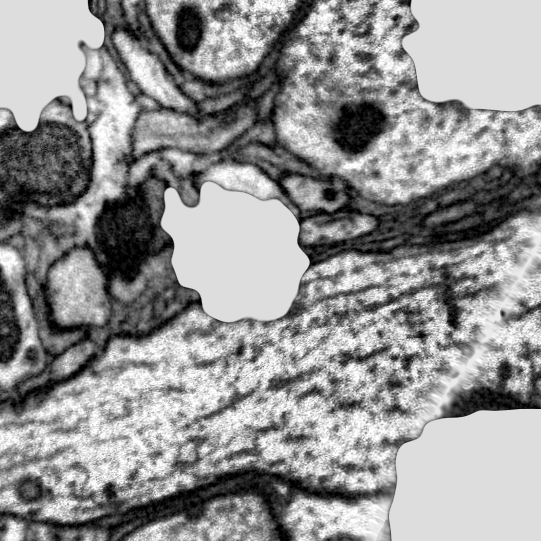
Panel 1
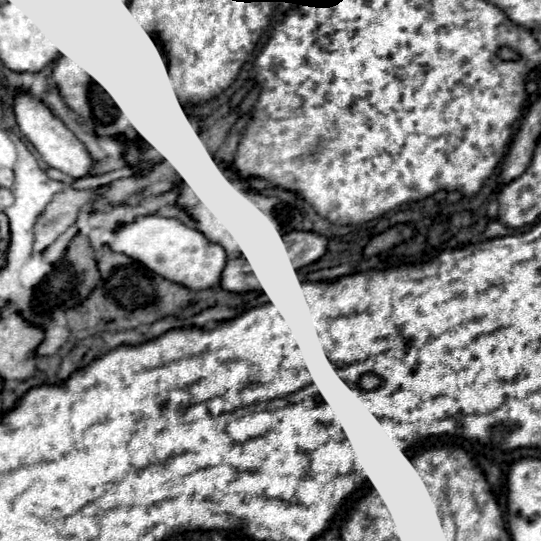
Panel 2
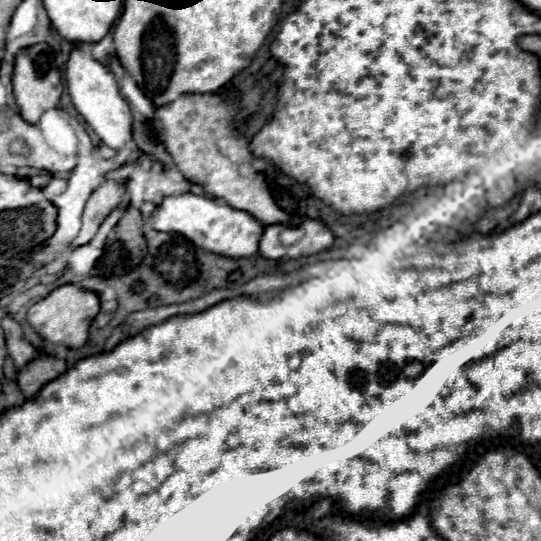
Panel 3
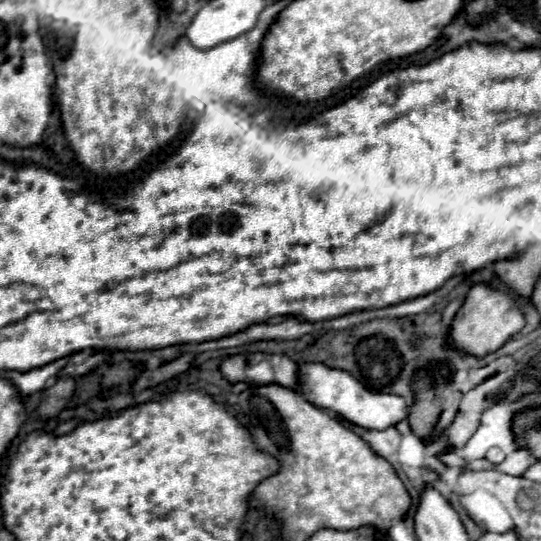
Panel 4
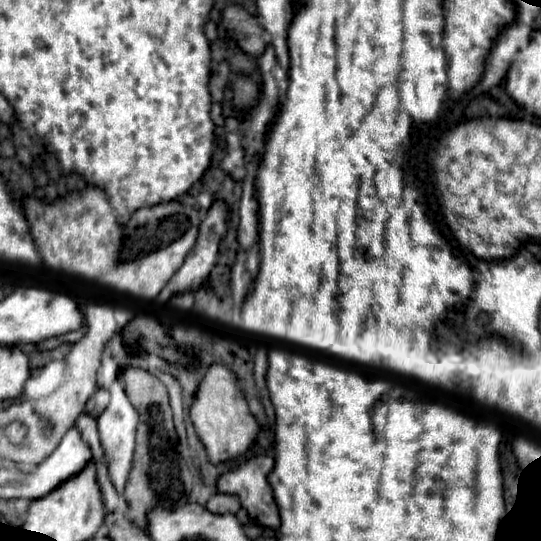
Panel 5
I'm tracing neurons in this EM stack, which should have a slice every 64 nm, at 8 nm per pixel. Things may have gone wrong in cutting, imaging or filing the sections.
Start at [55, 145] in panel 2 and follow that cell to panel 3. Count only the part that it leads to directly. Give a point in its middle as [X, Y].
[95, 92]

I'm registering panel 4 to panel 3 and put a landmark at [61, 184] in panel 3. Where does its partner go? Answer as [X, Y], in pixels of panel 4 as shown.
[488, 459]

